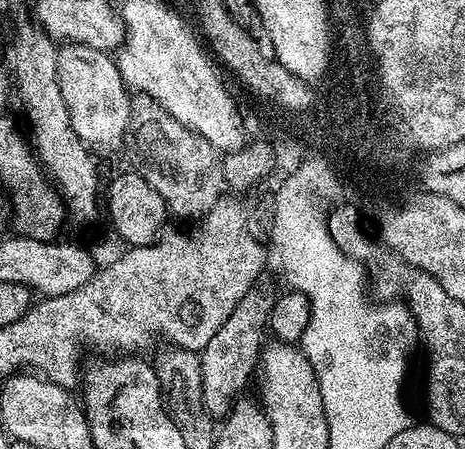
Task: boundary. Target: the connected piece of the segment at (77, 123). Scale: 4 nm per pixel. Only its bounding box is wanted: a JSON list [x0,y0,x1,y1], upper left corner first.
[57,44,133,155]

